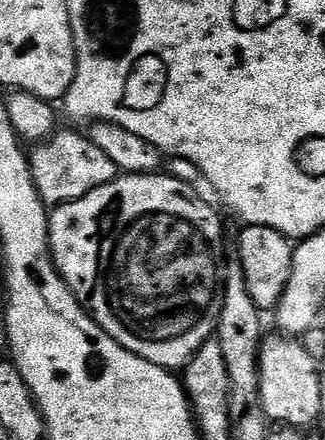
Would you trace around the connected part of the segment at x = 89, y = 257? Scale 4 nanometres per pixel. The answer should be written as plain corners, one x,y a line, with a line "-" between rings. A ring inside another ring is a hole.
158,173
156,175
118,174
107,185
87,193
81,199
63,203
52,208
49,217
49,254
57,272
63,277
65,284
75,293
85,312
98,323
123,349
151,361
151,365
159,365
166,371
180,372
195,357
195,353
208,339
214,338
217,321
221,317
221,306
225,296
225,231
221,228
221,219
217,211
197,192
198,188
191,183
184,183
175,177

